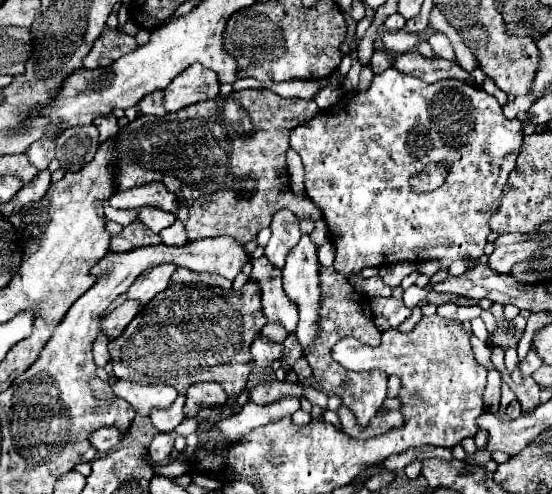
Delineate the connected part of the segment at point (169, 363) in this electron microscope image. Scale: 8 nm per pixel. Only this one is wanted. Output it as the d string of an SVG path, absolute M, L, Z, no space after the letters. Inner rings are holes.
M253 280L239 294L205 284L171 284L131 320L119 338L109 342L113 374L121 380L169 384L179 394L185 394L189 384L219 382L231 400L247 384L253 362L249 348L265 324L261 288ZM237 302L241 306L241 340L237 340Z

